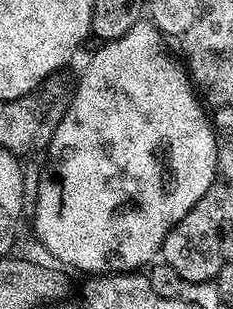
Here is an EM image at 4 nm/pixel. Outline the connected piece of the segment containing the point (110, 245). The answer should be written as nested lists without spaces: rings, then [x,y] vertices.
[[[140,20],[121,38],[105,41],[101,46],[104,47],[89,60],[88,67],[81,72],[80,83],[74,86],[72,100],[60,117],[50,140],[46,151],[48,163],[40,174],[40,183],[36,186],[36,207],[32,210],[32,226],[36,229],[37,240],[57,258],[55,261],[61,267],[69,271],[81,270],[84,276],[130,274],[144,268],[152,257],[155,259],[159,255],[166,236],[178,224],[178,220],[182,220],[182,216],[186,216],[186,212],[190,212],[190,208],[194,208],[194,204],[198,204],[198,200],[206,196],[210,184],[216,178],[216,131],[212,128],[212,119],[202,105],[187,69],[177,61],[173,51],[166,45],[164,35],[151,21]]]

